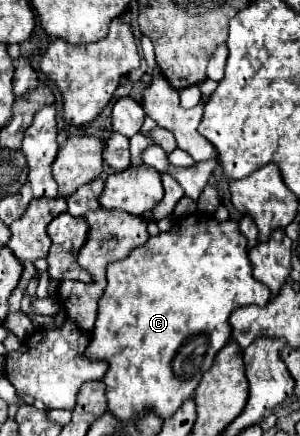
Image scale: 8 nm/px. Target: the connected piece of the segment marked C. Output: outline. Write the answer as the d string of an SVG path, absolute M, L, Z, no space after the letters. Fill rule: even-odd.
M199 213L199 215L189 215L189 217L175 219L175 223L173 223L173 227L169 231L159 233L157 237L149 237L149 241L145 245L135 247L129 253L127 259L111 263L107 267L107 289L105 289L103 297L99 299L99 317L97 317L97 323L95 323L95 329L93 329L93 335L91 335L91 343L89 343L87 351L85 351L85 355L89 359L93 359L93 361L107 361L109 363L109 371L103 377L103 381L107 385L109 411L117 419L133 419L135 415L143 415L147 411L155 411L163 419L171 417L181 407L181 403L195 393L195 389L197 389L197 385L201 381L201 375L213 365L213 359L215 359L217 351L229 343L229 339L231 339L229 315L237 307L245 307L245 305L267 305L269 297L271 297L269 287L263 285L263 283L259 283L251 275L251 263L249 263L249 253L247 253L247 239L239 231L239 221L235 221L235 219L217 221L209 213ZM191 337L195 337L195 347L185 347Z

